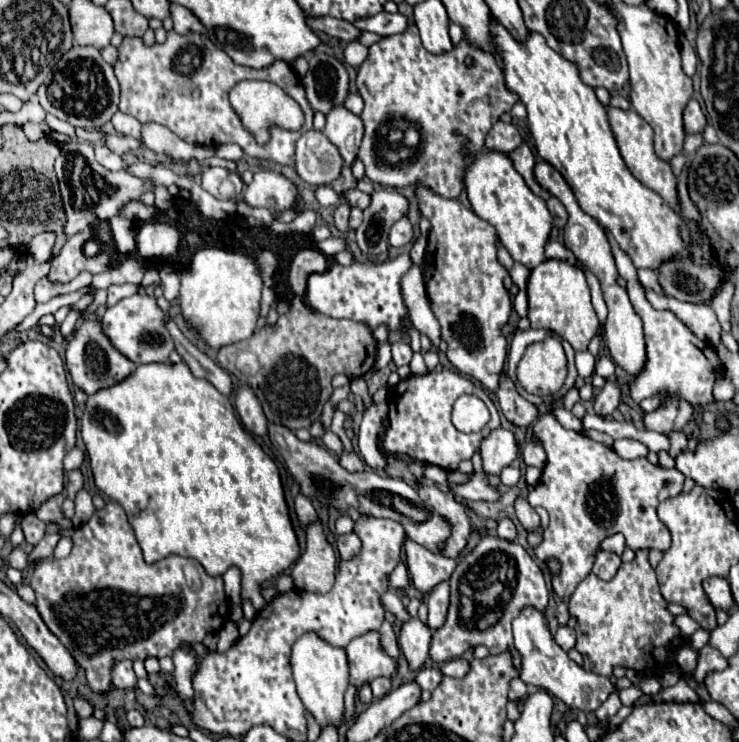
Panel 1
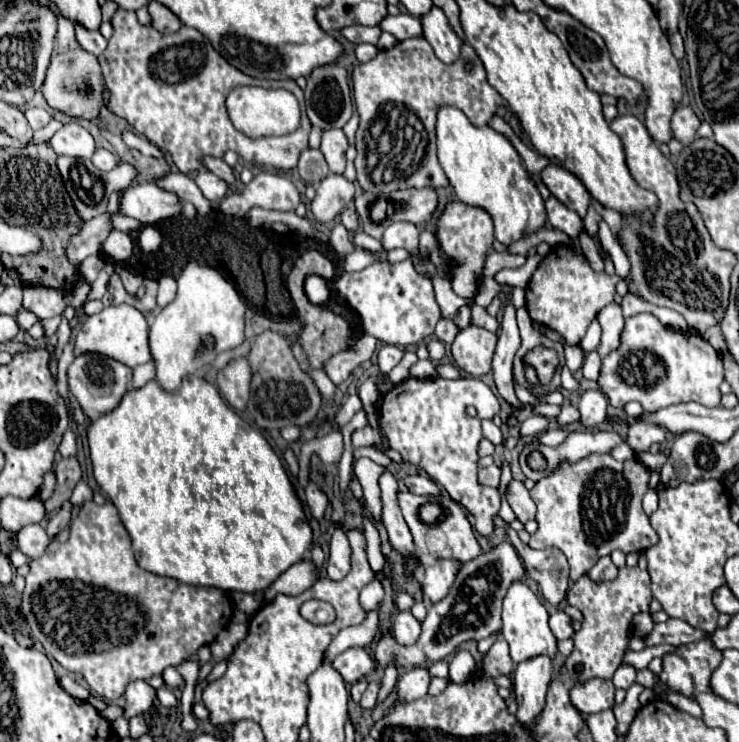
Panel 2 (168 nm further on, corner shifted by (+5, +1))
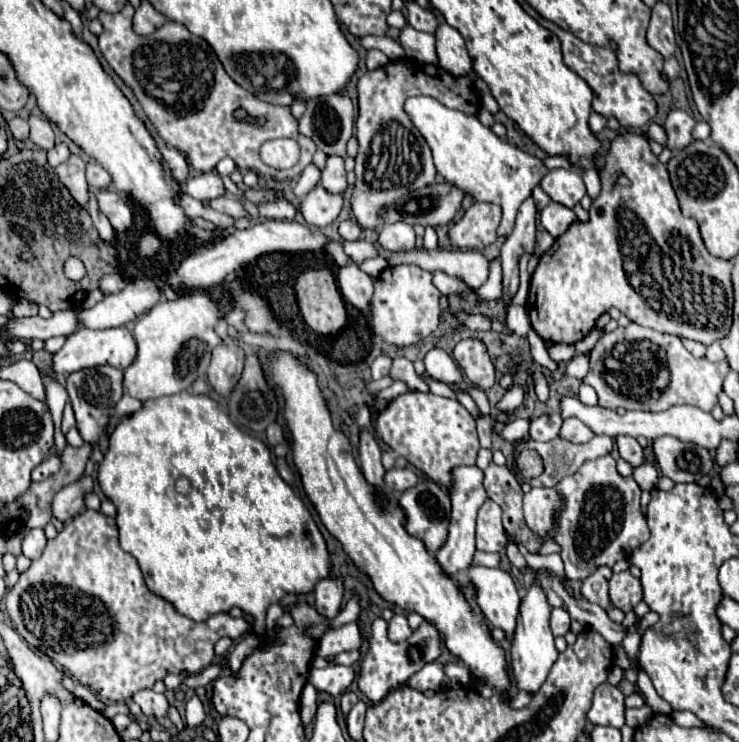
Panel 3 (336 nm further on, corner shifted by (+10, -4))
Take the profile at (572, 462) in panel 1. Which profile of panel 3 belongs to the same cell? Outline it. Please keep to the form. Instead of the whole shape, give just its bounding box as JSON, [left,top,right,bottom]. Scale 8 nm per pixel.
[524,454,650,580]

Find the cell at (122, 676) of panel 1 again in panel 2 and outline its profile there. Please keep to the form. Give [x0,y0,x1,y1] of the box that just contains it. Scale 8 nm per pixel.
[125,681,155,719]

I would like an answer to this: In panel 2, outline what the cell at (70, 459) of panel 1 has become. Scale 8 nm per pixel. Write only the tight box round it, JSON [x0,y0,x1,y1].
[59,429,77,457]

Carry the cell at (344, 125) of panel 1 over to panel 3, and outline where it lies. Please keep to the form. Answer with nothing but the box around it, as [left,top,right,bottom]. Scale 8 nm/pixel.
[322,154,346,192]

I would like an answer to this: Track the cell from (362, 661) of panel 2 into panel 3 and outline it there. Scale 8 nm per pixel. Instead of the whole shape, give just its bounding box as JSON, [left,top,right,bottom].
[310,664,356,696]

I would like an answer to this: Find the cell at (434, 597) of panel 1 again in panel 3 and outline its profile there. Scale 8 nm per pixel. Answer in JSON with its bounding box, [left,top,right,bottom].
[436,466,488,578]

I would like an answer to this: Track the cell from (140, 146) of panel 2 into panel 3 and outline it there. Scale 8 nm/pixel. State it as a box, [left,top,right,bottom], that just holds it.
[156,138,188,184]

